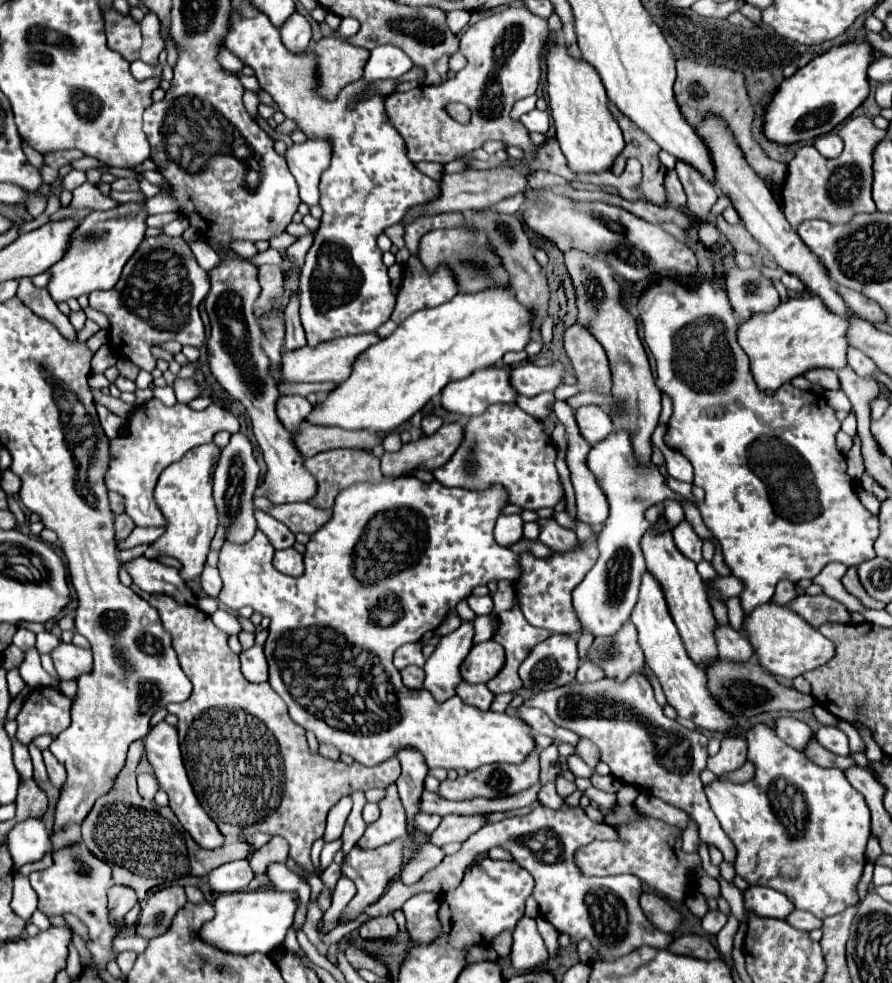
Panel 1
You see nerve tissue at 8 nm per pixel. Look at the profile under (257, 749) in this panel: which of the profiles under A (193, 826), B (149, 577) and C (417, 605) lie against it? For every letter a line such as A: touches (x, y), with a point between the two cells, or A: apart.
A: touches (193, 790)
B: touches (173, 599)
C: touches (286, 706)

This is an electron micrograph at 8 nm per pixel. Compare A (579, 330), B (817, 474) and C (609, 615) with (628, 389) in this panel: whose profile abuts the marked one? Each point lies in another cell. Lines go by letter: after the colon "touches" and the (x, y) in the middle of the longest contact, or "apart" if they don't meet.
A: touches (602, 348)
B: touches (657, 386)
C: touches (633, 444)

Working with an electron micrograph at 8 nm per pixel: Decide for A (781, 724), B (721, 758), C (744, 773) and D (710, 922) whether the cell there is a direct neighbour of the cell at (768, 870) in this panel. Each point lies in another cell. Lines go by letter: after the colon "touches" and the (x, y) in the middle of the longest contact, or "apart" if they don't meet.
A: touches (786, 742)
B: touches (747, 747)
C: touches (742, 782)
D: apart

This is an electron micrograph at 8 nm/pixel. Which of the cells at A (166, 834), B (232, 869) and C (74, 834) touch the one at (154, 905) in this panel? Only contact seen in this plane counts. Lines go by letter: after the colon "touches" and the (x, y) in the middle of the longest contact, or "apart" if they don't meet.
A: touches (156, 889)
B: apart
C: apart

